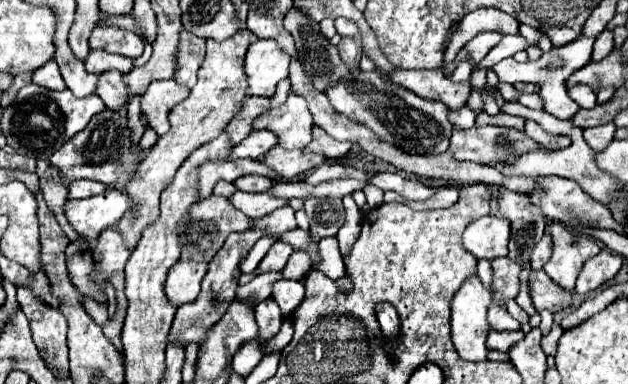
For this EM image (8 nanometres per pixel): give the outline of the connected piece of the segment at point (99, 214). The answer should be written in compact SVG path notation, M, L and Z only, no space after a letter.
M105 190L99 196L85 200L67 200L65 214L69 224L87 240L97 240L107 228L119 224L119 220L135 210L135 202L123 190Z

